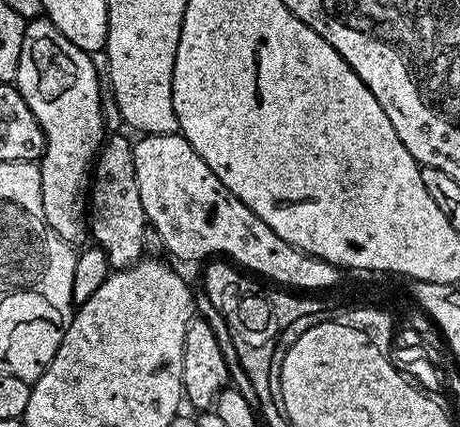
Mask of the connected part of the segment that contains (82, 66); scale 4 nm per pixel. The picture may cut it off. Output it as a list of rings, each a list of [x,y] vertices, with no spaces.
[[[47,17],[33,19],[25,26],[24,36],[22,37],[22,53],[20,54],[18,90],[20,96],[26,101],[28,108],[34,113],[38,123],[42,125],[42,133],[44,134],[44,154],[38,160],[40,180],[42,181],[42,209],[46,213],[46,221],[50,225],[50,229],[54,229],[54,233],[58,233],[58,237],[62,237],[62,241],[73,245],[79,245],[79,243],[84,242],[84,244],[87,244],[90,239],[90,184],[92,182],[92,169],[106,138],[106,130],[104,131],[104,107],[100,104],[99,78],[101,79],[101,76],[98,74],[96,66],[92,64],[92,55],[87,51],[78,49],[78,45],[74,45],[74,41],[62,37],[60,30]]]

